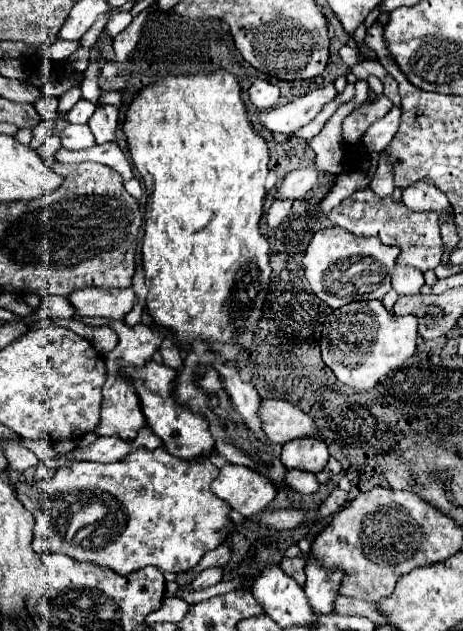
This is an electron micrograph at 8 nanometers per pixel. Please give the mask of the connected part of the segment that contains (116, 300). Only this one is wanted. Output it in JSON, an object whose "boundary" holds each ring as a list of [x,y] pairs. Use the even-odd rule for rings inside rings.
{"boundary":[[[85,287],[73,291],[69,297],[71,305],[77,309],[79,317],[105,317],[123,319],[135,305],[135,291],[129,289],[97,289]]]}

